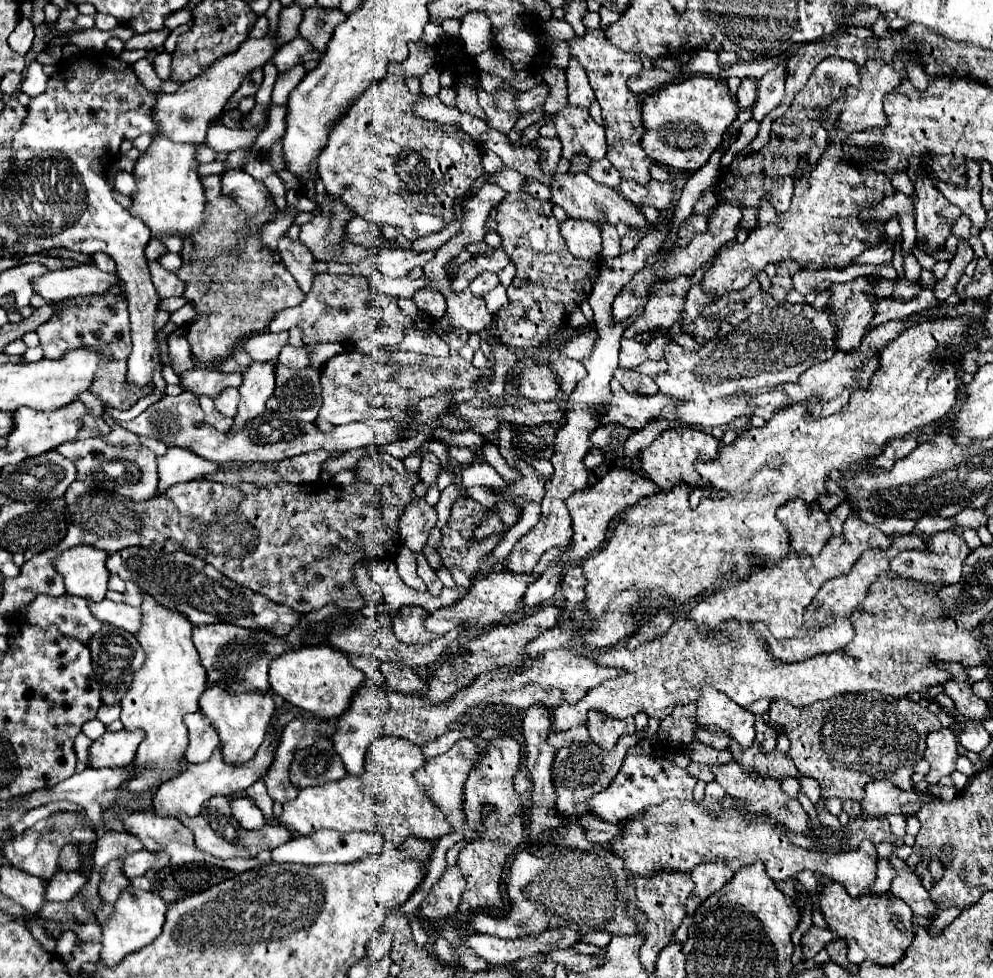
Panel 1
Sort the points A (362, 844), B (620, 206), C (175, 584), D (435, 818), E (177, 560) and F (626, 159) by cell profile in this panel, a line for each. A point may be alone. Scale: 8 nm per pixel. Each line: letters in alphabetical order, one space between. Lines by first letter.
A
B
C E
D
F

